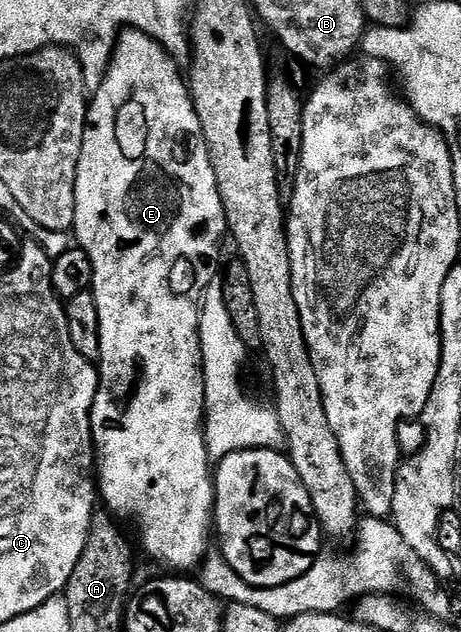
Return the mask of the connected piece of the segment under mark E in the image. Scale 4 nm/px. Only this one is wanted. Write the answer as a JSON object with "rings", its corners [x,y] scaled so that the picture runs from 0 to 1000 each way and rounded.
{"rings":[[[271,44],[254,59],[252,76],[243,81],[243,93],[226,114],[221,131],[195,153],[191,193],[184,198],[184,217],[178,220],[176,248],[167,258],[158,353],[163,386],[182,394],[187,403],[195,403],[195,416],[204,422],[195,470],[217,513],[217,611],[200,639],[200,706],[208,710],[206,753],[213,756],[213,780],[223,797],[226,793],[234,797],[232,810],[245,820],[262,826],[280,824],[295,835],[317,880],[332,881],[347,894],[367,894],[373,899],[367,902],[408,903],[399,900],[416,900],[434,886],[445,886],[451,843],[456,850],[456,839],[464,831],[464,742],[456,734],[443,693],[443,570],[434,547],[434,484],[443,465],[451,462],[451,453],[471,443],[473,427],[479,424],[477,380],[495,369],[495,348],[486,339],[486,323],[477,313],[473,290],[464,283],[464,264],[456,258],[447,220],[430,195],[416,149],[380,101],[384,98],[369,85],[334,60],[308,49]]]}

